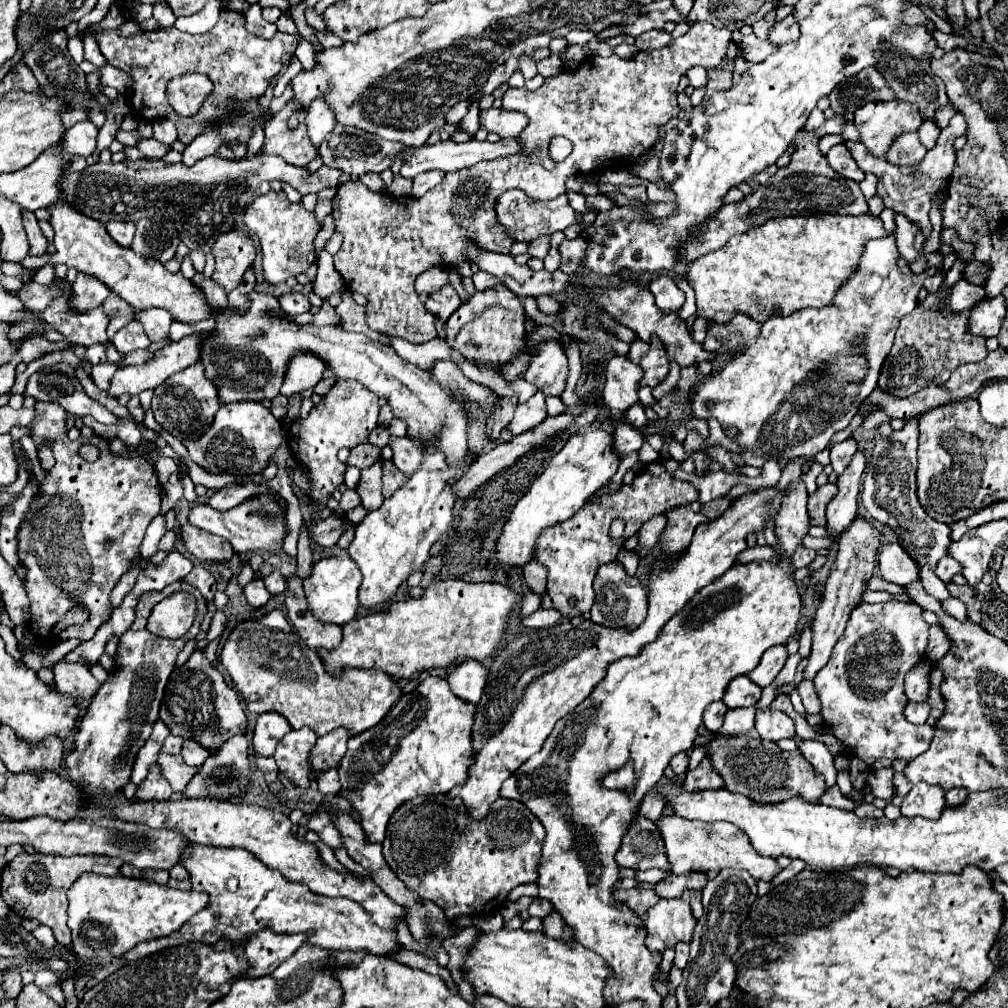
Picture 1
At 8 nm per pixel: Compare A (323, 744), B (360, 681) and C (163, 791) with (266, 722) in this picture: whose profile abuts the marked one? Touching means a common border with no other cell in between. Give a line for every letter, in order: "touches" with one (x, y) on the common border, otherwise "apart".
A: apart
B: touches (281, 715)
C: apart

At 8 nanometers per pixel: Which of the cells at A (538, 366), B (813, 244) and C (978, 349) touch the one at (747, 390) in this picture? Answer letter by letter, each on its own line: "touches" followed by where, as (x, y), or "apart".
A: apart
B: touches (836, 291)
C: touches (893, 343)

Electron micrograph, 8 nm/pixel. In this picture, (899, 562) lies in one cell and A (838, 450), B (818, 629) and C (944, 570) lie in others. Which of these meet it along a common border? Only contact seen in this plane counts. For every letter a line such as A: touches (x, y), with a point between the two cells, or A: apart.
A: apart
B: touches (878, 553)
C: apart

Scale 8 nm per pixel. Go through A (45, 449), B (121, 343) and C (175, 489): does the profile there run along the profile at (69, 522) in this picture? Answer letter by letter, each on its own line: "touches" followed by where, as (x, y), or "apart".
A: touches (52, 451)
B: apart
C: touches (160, 500)

